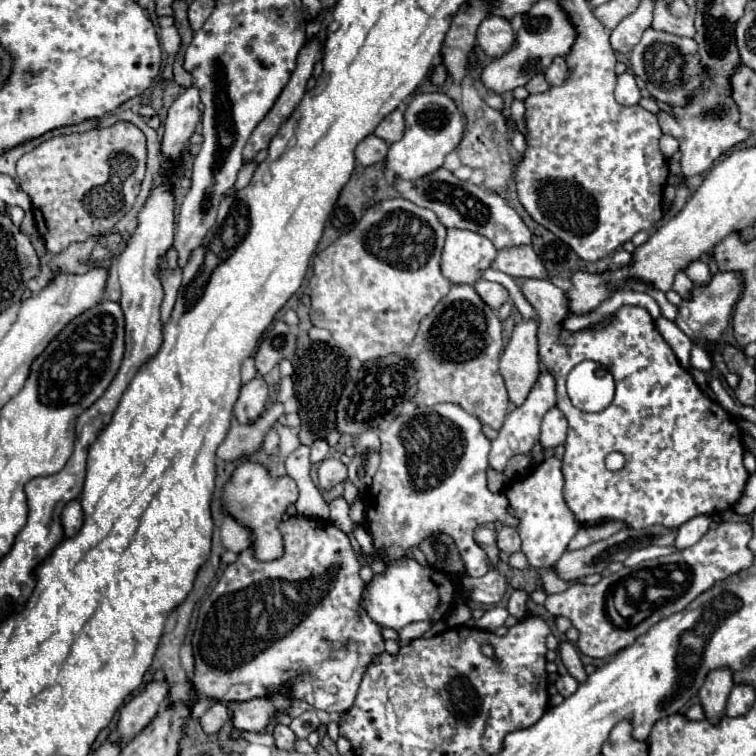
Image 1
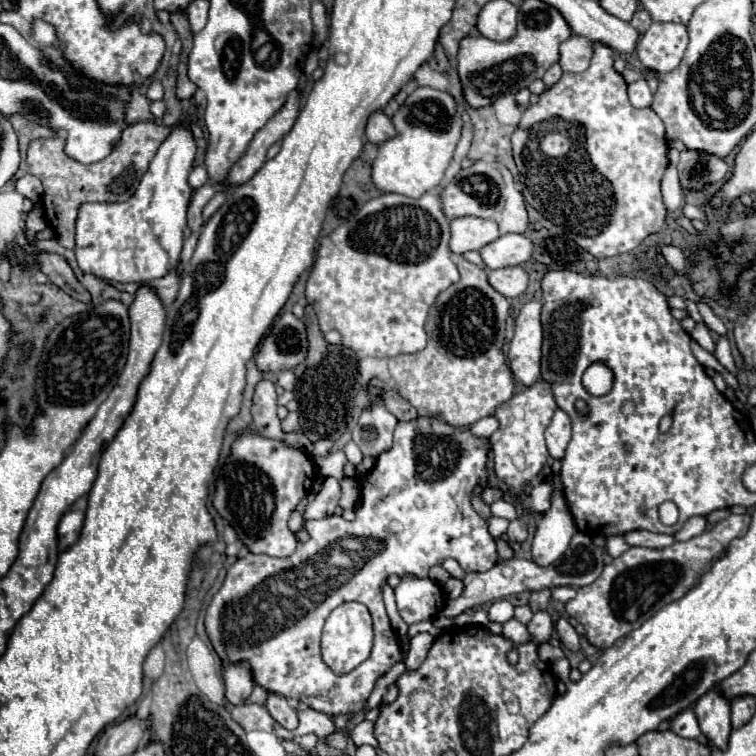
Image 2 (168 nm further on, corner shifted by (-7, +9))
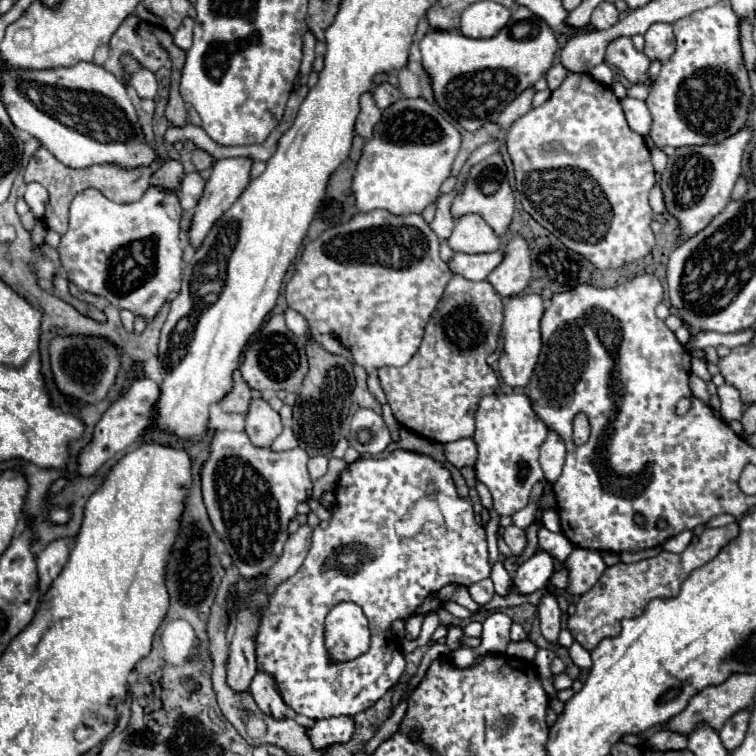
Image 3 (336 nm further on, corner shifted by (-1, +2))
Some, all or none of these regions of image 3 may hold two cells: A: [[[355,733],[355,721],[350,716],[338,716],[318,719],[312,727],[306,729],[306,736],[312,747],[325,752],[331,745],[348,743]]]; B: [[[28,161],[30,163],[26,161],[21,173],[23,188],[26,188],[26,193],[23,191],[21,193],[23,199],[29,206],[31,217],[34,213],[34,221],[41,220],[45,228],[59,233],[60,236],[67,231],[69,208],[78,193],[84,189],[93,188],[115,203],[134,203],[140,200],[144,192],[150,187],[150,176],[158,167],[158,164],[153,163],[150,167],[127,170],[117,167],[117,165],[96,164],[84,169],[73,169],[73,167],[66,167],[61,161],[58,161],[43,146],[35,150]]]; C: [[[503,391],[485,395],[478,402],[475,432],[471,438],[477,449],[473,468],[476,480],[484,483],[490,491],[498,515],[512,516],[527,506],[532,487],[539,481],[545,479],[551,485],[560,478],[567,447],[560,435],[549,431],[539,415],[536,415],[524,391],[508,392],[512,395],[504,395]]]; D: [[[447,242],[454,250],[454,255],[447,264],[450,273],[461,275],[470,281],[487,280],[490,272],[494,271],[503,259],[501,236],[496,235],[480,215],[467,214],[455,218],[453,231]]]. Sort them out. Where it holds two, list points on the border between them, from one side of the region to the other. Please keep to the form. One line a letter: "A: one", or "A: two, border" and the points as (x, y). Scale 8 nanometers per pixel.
A: one
B: two, border (24, 184), (33, 181), (39, 182), (47, 190), (48, 203), (42, 220)
C: two, border (549, 431), (538, 451), (538, 462), (545, 478)
D: two, border (500, 250), (479, 253), (454, 252)

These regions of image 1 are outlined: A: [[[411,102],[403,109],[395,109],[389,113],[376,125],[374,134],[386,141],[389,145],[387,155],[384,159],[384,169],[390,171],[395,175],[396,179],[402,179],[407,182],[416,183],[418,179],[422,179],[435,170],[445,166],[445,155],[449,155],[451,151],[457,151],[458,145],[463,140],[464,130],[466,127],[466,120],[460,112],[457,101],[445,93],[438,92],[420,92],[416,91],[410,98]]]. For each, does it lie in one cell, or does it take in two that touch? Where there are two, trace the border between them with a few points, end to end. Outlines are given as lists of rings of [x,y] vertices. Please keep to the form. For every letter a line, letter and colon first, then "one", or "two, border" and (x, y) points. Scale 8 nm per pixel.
A: two, border (403, 109), (404, 124), (402, 135), (398, 140), (389, 145)

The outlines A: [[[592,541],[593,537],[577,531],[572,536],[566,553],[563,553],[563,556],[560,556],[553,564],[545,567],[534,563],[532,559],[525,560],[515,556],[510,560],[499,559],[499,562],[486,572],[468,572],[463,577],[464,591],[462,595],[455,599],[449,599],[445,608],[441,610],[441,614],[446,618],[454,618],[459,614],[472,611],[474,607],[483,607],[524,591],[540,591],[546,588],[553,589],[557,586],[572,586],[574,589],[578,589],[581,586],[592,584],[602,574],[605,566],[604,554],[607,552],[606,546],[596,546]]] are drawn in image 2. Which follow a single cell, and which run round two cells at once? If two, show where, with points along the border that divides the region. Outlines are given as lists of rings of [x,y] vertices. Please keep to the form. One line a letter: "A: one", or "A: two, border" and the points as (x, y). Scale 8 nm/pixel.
A: one

